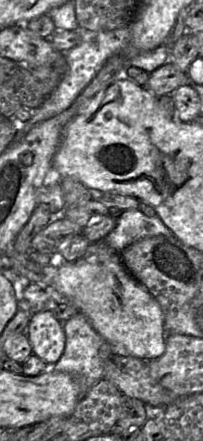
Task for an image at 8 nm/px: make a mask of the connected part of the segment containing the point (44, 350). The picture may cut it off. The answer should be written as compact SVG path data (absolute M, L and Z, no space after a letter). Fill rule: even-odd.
M43 311L33 314L27 326L32 353L48 367L54 366L64 352L66 336L62 323L53 313Z

